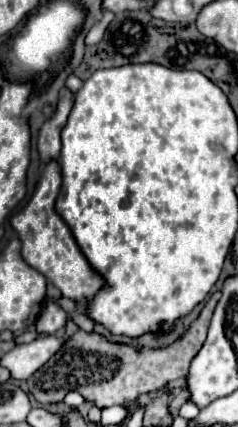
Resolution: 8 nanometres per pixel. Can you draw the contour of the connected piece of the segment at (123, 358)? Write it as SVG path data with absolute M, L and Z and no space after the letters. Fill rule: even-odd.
M213 293L209 301L203 305L201 315L189 325L183 337L179 337L177 343L171 343L163 349L135 349L133 345L127 343L111 343L103 335L77 331L49 359L49 363L43 365L43 369L35 371L35 375L27 381L27 391L41 405L59 403L63 401L63 395L67 395L69 391L77 391L87 401L93 401L101 409L111 405L125 405L133 409L133 405L139 401L141 395L159 391L169 381L185 377L185 371L189 371L193 355L197 355L201 343L205 341L207 327L219 297L221 297L219 293Z

